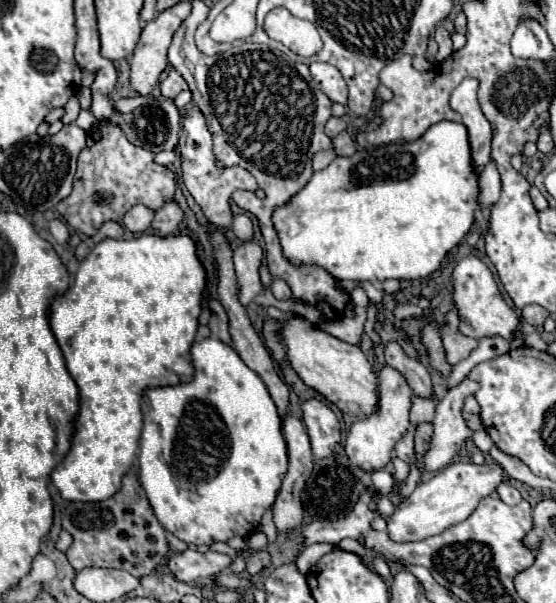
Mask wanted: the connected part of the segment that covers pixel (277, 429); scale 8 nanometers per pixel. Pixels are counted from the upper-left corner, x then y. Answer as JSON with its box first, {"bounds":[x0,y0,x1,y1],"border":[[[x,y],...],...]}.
{"bounds":[139,337,287,547],"border":[[[213,337],[195,341],[191,347],[191,357],[195,365],[195,379],[191,383],[155,387],[147,389],[143,395],[139,479],[157,521],[187,545],[201,547],[213,545],[217,541],[227,543],[237,535],[237,527],[239,537],[253,535],[261,523],[263,513],[275,503],[287,473],[287,443],[283,437],[283,423],[277,413],[277,405],[271,399],[265,383],[241,361],[241,357],[229,345]]]}

